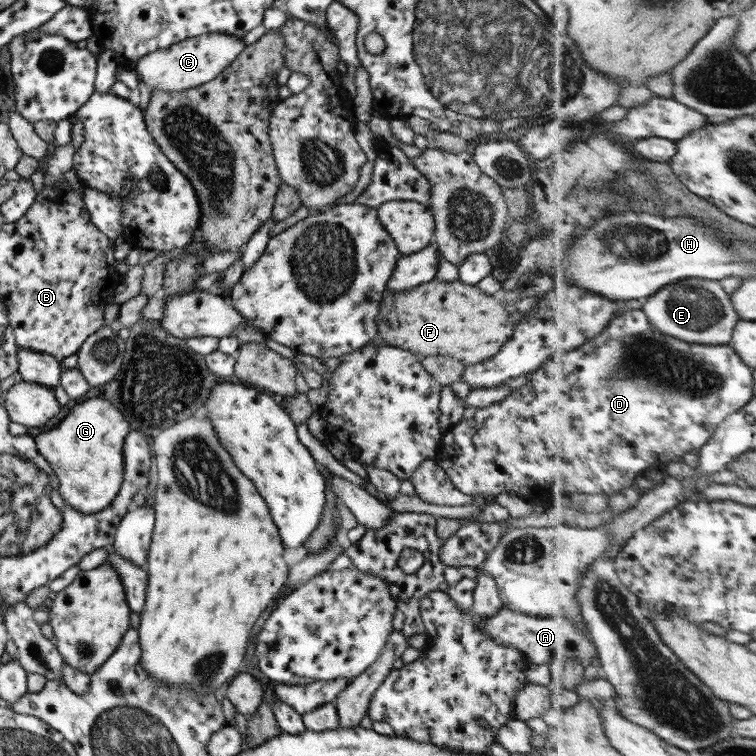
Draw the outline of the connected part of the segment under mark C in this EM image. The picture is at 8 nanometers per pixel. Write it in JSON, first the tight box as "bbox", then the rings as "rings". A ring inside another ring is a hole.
{"bbox":[133,33,245,91],"rings":[[[205,33],[145,54],[136,61],[133,69],[135,74],[137,73],[137,80],[149,84],[151,91],[180,91],[213,80],[245,47],[243,37],[225,33]]]}

